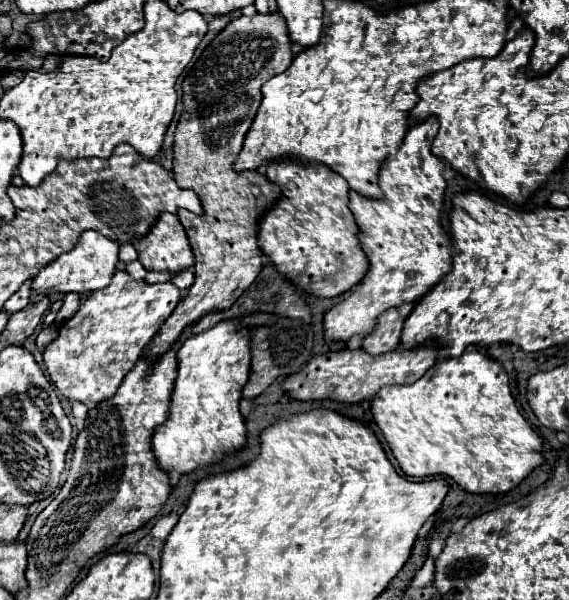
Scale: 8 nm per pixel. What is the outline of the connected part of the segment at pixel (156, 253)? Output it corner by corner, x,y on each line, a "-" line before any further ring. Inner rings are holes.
164,212
152,230
132,244
138,252
138,260
146,270
154,272
182,272
194,266
194,254
188,244
188,236
178,216

